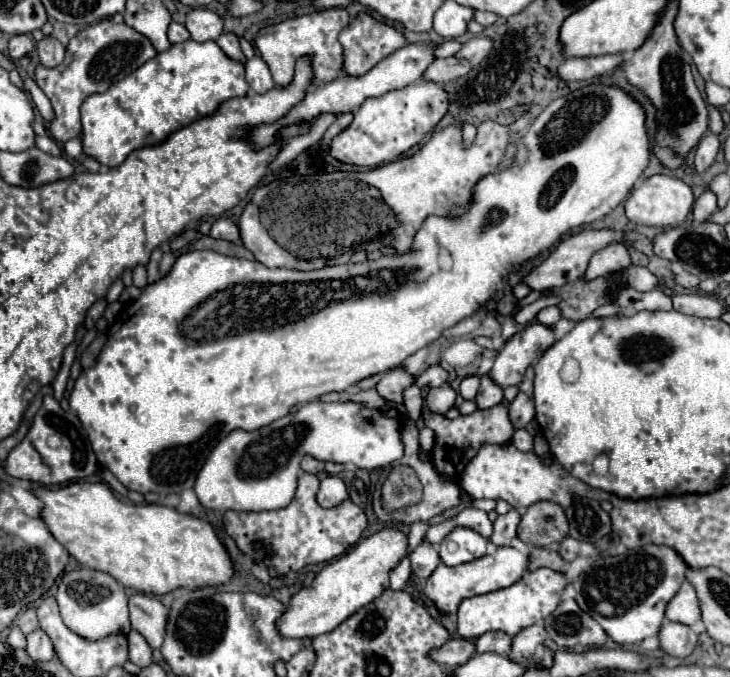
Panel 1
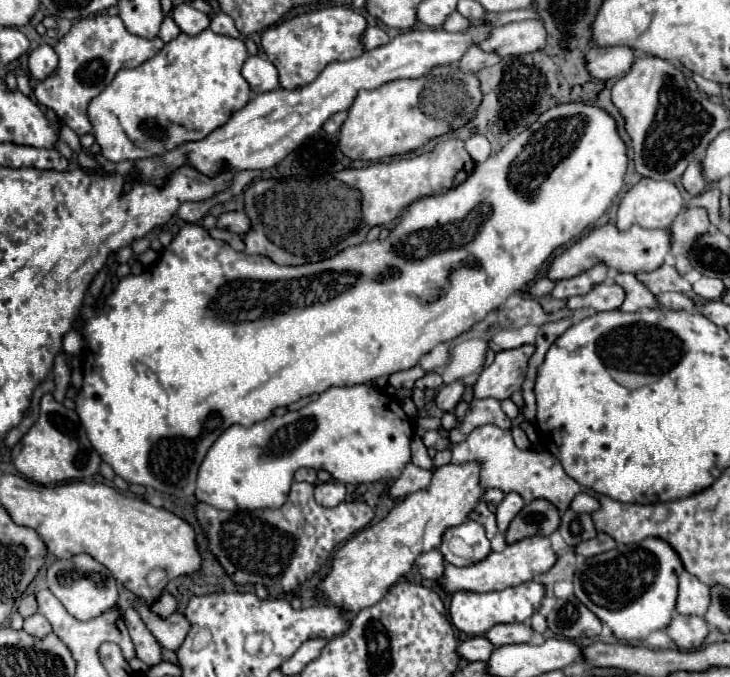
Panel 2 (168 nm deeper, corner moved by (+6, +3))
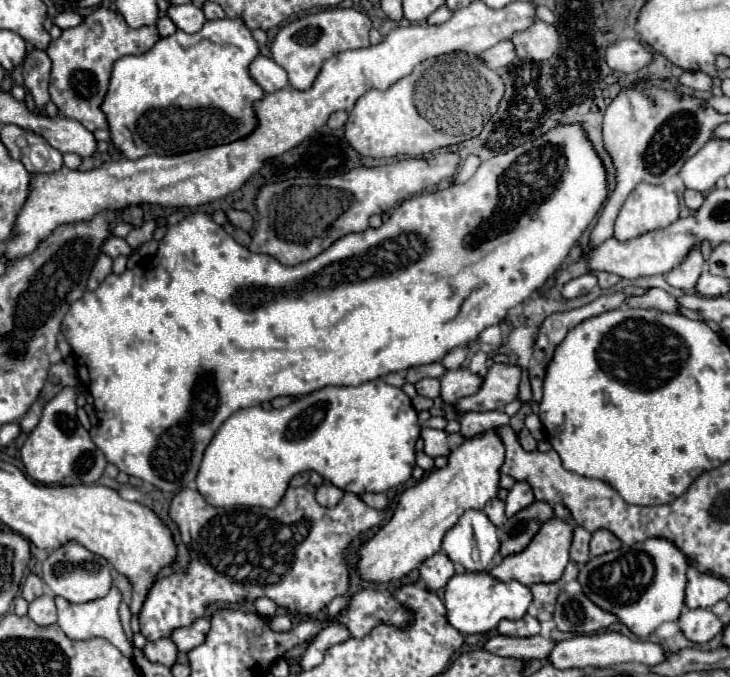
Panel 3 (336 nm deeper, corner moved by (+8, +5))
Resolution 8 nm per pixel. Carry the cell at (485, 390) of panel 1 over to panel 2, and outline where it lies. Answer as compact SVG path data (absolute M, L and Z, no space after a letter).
M473 399L471 405L469 405L469 411L465 415L465 421L461 423L461 427L451 429L451 439L455 443L459 443L475 427L487 425L487 423L493 423L493 425L497 425L501 429L509 429L511 427L511 419L503 413L501 403L497 399Z

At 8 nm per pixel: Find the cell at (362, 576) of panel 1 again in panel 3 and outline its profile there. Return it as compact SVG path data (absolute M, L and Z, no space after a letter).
M495 429L467 439L451 455L445 467L433 469L417 485L405 489L399 497L393 517L371 539L361 543L357 559L357 575L369 583L397 581L423 559L441 549L443 535L461 519L467 509L483 509L497 495L499 467L505 459L505 447Z

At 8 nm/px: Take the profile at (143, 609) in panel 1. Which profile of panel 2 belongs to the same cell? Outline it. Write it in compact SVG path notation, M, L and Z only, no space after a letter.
M141 599L135 601L135 609L141 613L141 619L145 621L147 629L155 635L155 639L161 643L161 647L171 649L171 651L177 651L181 647L183 639L187 637L187 633L191 629L191 623L187 621L185 615L175 613L167 619L159 619L153 615L151 607L145 605Z

